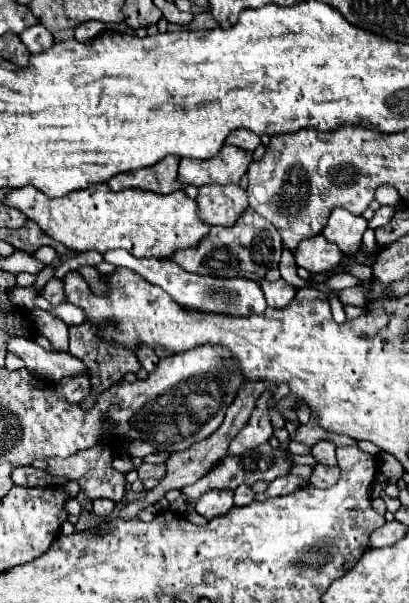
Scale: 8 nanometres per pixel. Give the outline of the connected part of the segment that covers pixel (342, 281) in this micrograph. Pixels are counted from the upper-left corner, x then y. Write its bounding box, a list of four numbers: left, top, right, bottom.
[325,273,361,290]

